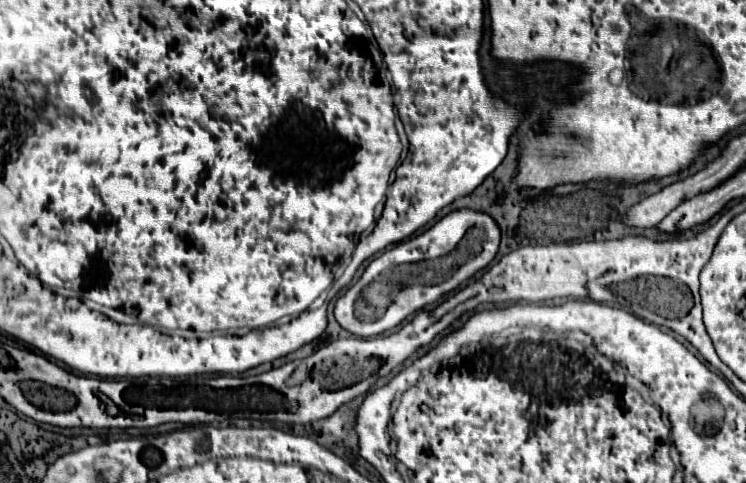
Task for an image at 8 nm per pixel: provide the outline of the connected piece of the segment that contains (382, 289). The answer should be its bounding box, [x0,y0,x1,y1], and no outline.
[335,209,499,337]

